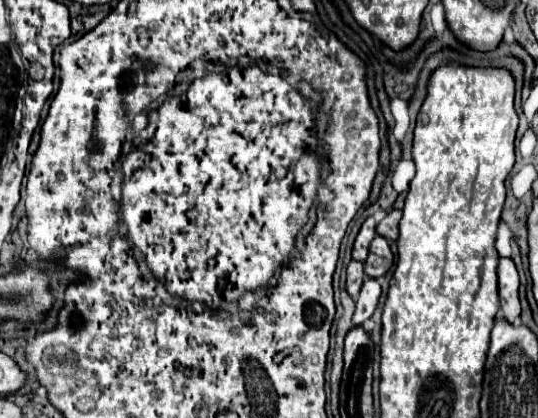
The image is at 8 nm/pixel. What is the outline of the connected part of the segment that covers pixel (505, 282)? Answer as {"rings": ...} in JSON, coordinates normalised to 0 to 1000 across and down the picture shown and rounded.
{"rings":[[[946,615],[928,620],[924,663],[928,663],[928,720],[931,720],[935,758],[957,773],[965,763],[968,730],[965,730],[965,653],[954,620]]]}

